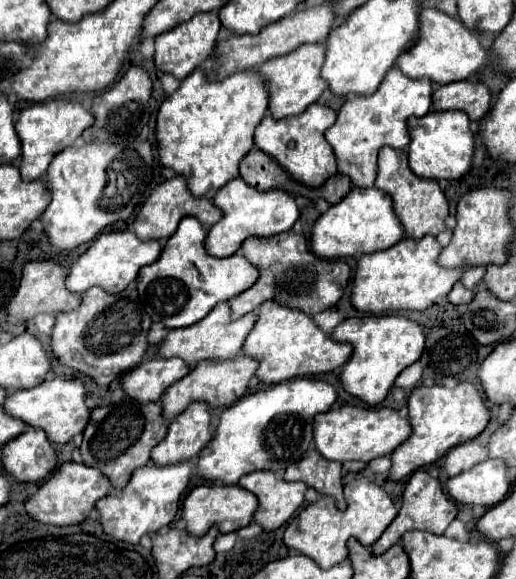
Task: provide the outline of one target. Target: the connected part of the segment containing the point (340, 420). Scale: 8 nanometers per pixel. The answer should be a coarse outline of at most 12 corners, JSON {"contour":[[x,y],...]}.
{"contour":[[341,406],[317,414],[327,460],[391,454],[411,424],[391,408]]}

